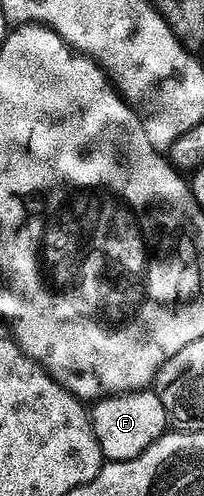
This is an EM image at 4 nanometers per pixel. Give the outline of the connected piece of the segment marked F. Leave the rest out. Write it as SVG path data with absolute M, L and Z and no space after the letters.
M149 387L101 395L92 405L88 410L89 422L93 425L95 439L105 461L135 459L140 453L147 451L147 447L155 443L155 439L162 437L169 425L169 417L159 403L159 395Z

